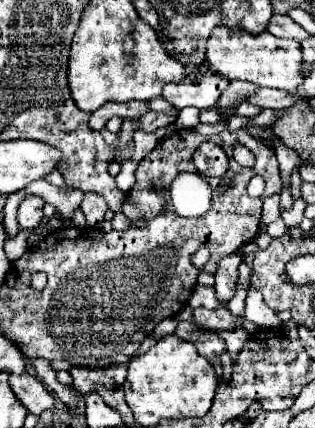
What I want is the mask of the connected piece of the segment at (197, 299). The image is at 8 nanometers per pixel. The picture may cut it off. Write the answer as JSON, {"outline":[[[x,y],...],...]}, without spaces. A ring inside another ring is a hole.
{"outline":[[[196,285],[194,291],[192,291],[192,297],[188,301],[190,307],[208,307],[208,309],[218,309],[218,307],[226,307],[226,303],[220,303],[216,301],[216,291],[212,287],[202,287],[202,285]]]}

